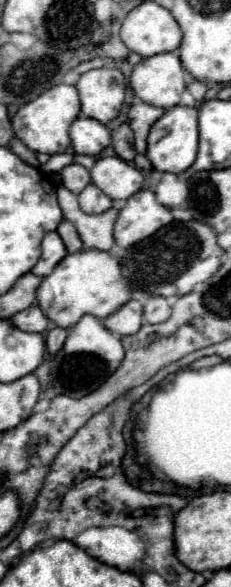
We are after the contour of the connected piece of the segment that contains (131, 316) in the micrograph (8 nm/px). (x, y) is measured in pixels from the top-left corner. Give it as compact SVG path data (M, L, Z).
M128 300L120 310L116 310L114 314L110 314L104 320L104 326L120 336L126 334L136 334L142 326L142 304L138 300Z

